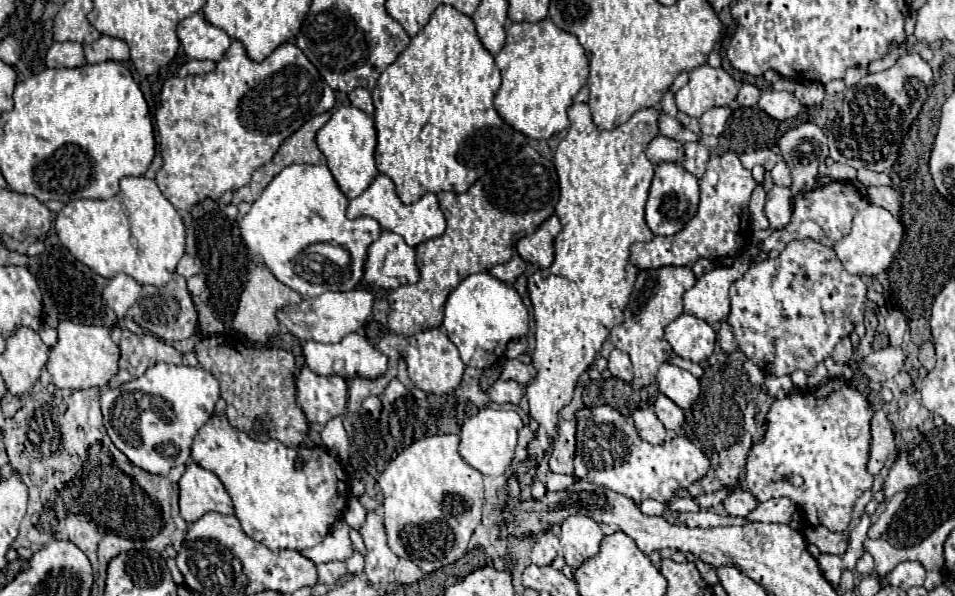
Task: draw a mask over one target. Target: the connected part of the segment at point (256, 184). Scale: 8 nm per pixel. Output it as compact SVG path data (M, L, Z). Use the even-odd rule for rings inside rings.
M322 113L312 117L308 123L304 123L294 135L290 135L278 149L278 153L274 155L274 159L270 163L266 163L264 167L260 167L254 177L252 183L238 189L234 193L232 203L238 205L242 201L256 201L256 197L260 197L260 193L266 189L266 185L288 165L292 163L312 163L312 165L322 165L326 163L322 151L316 145L316 133L318 129L330 119L330 113Z

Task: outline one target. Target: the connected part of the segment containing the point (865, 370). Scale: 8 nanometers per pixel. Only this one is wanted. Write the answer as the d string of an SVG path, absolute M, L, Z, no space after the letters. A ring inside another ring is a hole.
M880 349L880 351L872 351L870 355L866 355L858 367L858 371L868 379L868 381L878 381L884 383L888 379L892 379L904 365L906 359L906 351L900 349Z

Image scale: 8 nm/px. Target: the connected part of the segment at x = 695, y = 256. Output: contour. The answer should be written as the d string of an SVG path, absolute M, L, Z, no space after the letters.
M736 153L712 155L708 169L700 179L700 205L694 219L676 235L654 237L650 243L632 245L632 263L638 269L658 269L664 265L692 267L700 257L722 259L738 257L750 243L748 201L756 187L752 173L742 167Z

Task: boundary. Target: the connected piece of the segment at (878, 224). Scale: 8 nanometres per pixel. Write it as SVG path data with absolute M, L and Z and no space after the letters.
M868 205L866 209L856 213L852 233L848 237L844 237L842 241L838 241L834 245L834 251L836 251L838 259L842 261L842 265L844 265L844 269L848 273L854 273L854 275L878 275L878 273L882 273L882 271L886 271L890 267L894 255L900 249L902 237L904 237L904 227L902 227L898 217L894 217L884 207Z

